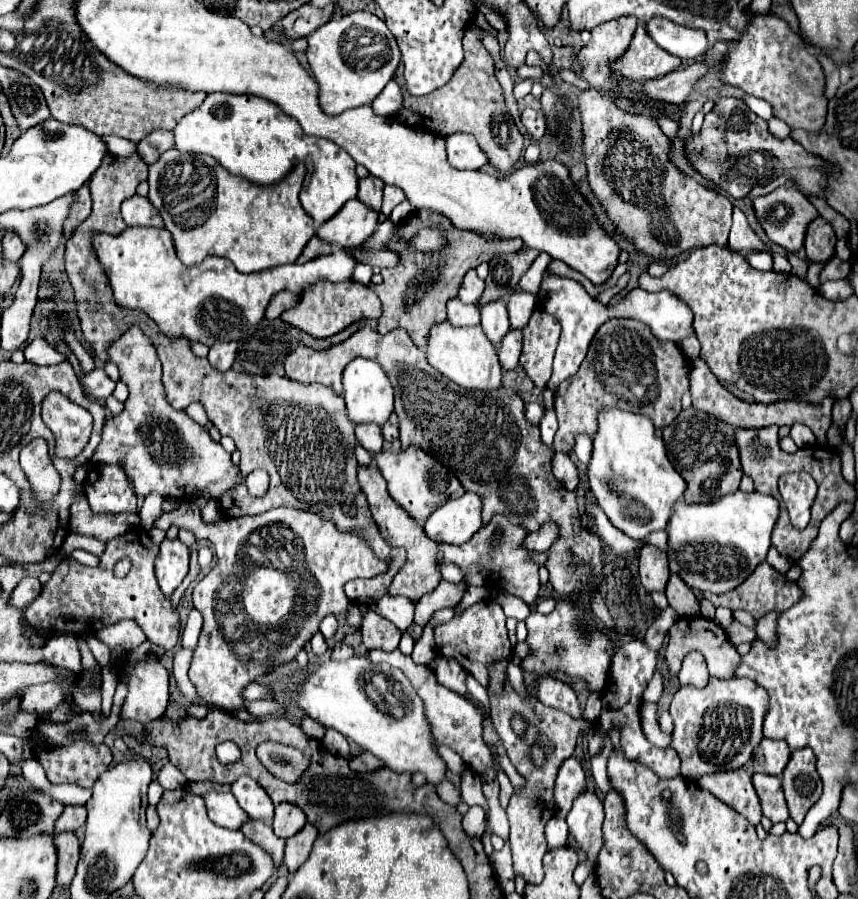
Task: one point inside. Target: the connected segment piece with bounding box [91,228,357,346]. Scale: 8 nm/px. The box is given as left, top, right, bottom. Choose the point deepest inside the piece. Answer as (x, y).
(211, 302)

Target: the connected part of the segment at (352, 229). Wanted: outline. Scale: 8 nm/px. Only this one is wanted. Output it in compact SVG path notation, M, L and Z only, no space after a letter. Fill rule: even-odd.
M357 198L347 202L335 218L331 218L327 224L319 228L319 238L331 244L339 244L341 248L353 248L359 246L363 240L367 240L375 228L377 228L379 212L365 206Z

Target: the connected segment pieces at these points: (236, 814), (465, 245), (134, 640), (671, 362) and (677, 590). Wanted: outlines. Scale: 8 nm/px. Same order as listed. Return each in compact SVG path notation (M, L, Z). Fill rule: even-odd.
M209 792L203 794L209 818L227 828L227 830L239 830L243 826L243 822L247 822L247 814L243 814L243 810L237 806L235 796L231 792Z
M413 210L397 228L395 236L387 244L391 252L399 254L399 266L393 268L381 268L383 284L381 286L369 286L381 300L383 314L379 318L377 332L387 334L395 328L403 328L409 332L411 340L415 346L423 348L427 344L427 330L435 322L443 322L447 318L445 314L445 304L457 296L457 290L465 278L465 274L471 268L477 268L483 262L489 262L495 254L505 254L505 252L517 252L523 248L523 242L519 240L483 240L477 234L465 232L465 230L455 230L447 218L431 212L431 210ZM425 228L439 228L447 240L447 246L439 252L417 252L411 246L413 236Z
M117 622L113 626L105 626L103 630L95 632L95 638L101 640L103 644L109 646L109 650L115 648L123 648L125 652L141 646L147 638L143 638L143 630L139 630L139 626L135 626L135 622Z
M621 318L607 320L597 330L579 372L561 382L555 392L555 412L559 420L555 450L569 454L579 432L595 434L595 414L603 406L645 414L653 420L655 428L665 428L681 412L681 396L689 388L689 370L691 366L677 344L655 338L647 324Z
M675 574L669 576L665 596L669 600L669 606L681 618L697 618L699 616L699 600L695 598L693 590L687 588L687 584L679 576L675 576Z

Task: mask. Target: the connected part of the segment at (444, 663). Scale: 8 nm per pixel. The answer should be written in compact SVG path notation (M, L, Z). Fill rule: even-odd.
M437 656L439 664L435 668L435 674L439 678L439 682L457 692L457 694L463 694L465 698L473 698L469 692L467 692L467 686L465 686L465 678L467 678L467 672L457 664L457 662L451 662L451 658L441 658Z

